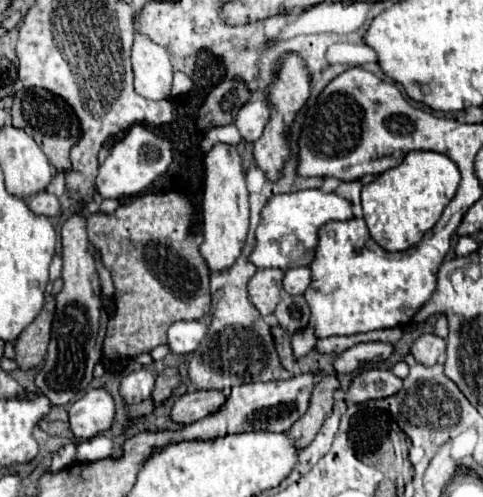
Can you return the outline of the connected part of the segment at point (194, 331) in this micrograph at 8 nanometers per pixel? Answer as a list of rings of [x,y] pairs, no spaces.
[[[180,321],[180,323],[174,323],[170,329],[168,329],[168,347],[172,353],[178,353],[178,355],[186,355],[186,353],[192,353],[202,337],[206,335],[206,325],[200,323],[200,321]]]

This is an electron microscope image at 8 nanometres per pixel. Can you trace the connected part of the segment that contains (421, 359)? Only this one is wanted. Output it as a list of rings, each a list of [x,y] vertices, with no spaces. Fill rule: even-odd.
[[[434,333],[420,335],[414,341],[412,349],[410,349],[410,353],[414,355],[414,359],[418,363],[422,363],[422,365],[434,365],[434,363],[438,363],[438,359],[444,355],[444,351],[446,351],[446,341],[442,337],[438,337],[438,335],[434,335]]]

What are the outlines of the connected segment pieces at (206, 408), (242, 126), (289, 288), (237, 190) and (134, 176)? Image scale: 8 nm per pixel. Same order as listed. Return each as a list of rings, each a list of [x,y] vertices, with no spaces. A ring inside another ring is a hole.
[[[188,391],[172,405],[170,419],[180,425],[194,423],[220,409],[226,395],[222,391]]]
[[[260,97],[260,99],[248,101],[238,111],[238,115],[234,119],[234,125],[238,127],[238,131],[240,131],[244,141],[254,143],[262,135],[266,123],[268,123],[268,117],[270,117],[268,101],[266,101],[266,97]]]
[[[294,267],[284,273],[282,289],[288,295],[302,295],[310,285],[310,269],[308,267]]]
[[[218,143],[206,153],[204,181],[204,243],[200,253],[210,269],[228,269],[240,255],[248,233],[248,189],[242,159],[234,145]]]
[[[134,125],[126,133],[126,137],[112,147],[108,159],[100,165],[96,177],[96,190],[104,199],[120,199],[126,193],[136,195],[144,191],[162,173],[166,173],[170,163],[172,163],[172,145],[166,139],[158,137],[154,131],[150,131],[148,127]]]

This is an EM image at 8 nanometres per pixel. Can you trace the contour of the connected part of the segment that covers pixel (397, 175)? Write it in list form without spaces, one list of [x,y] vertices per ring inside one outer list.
[[[410,151],[404,161],[362,187],[364,221],[372,239],[386,251],[404,251],[416,245],[422,235],[434,227],[444,207],[456,195],[460,171],[456,163],[436,151]]]

